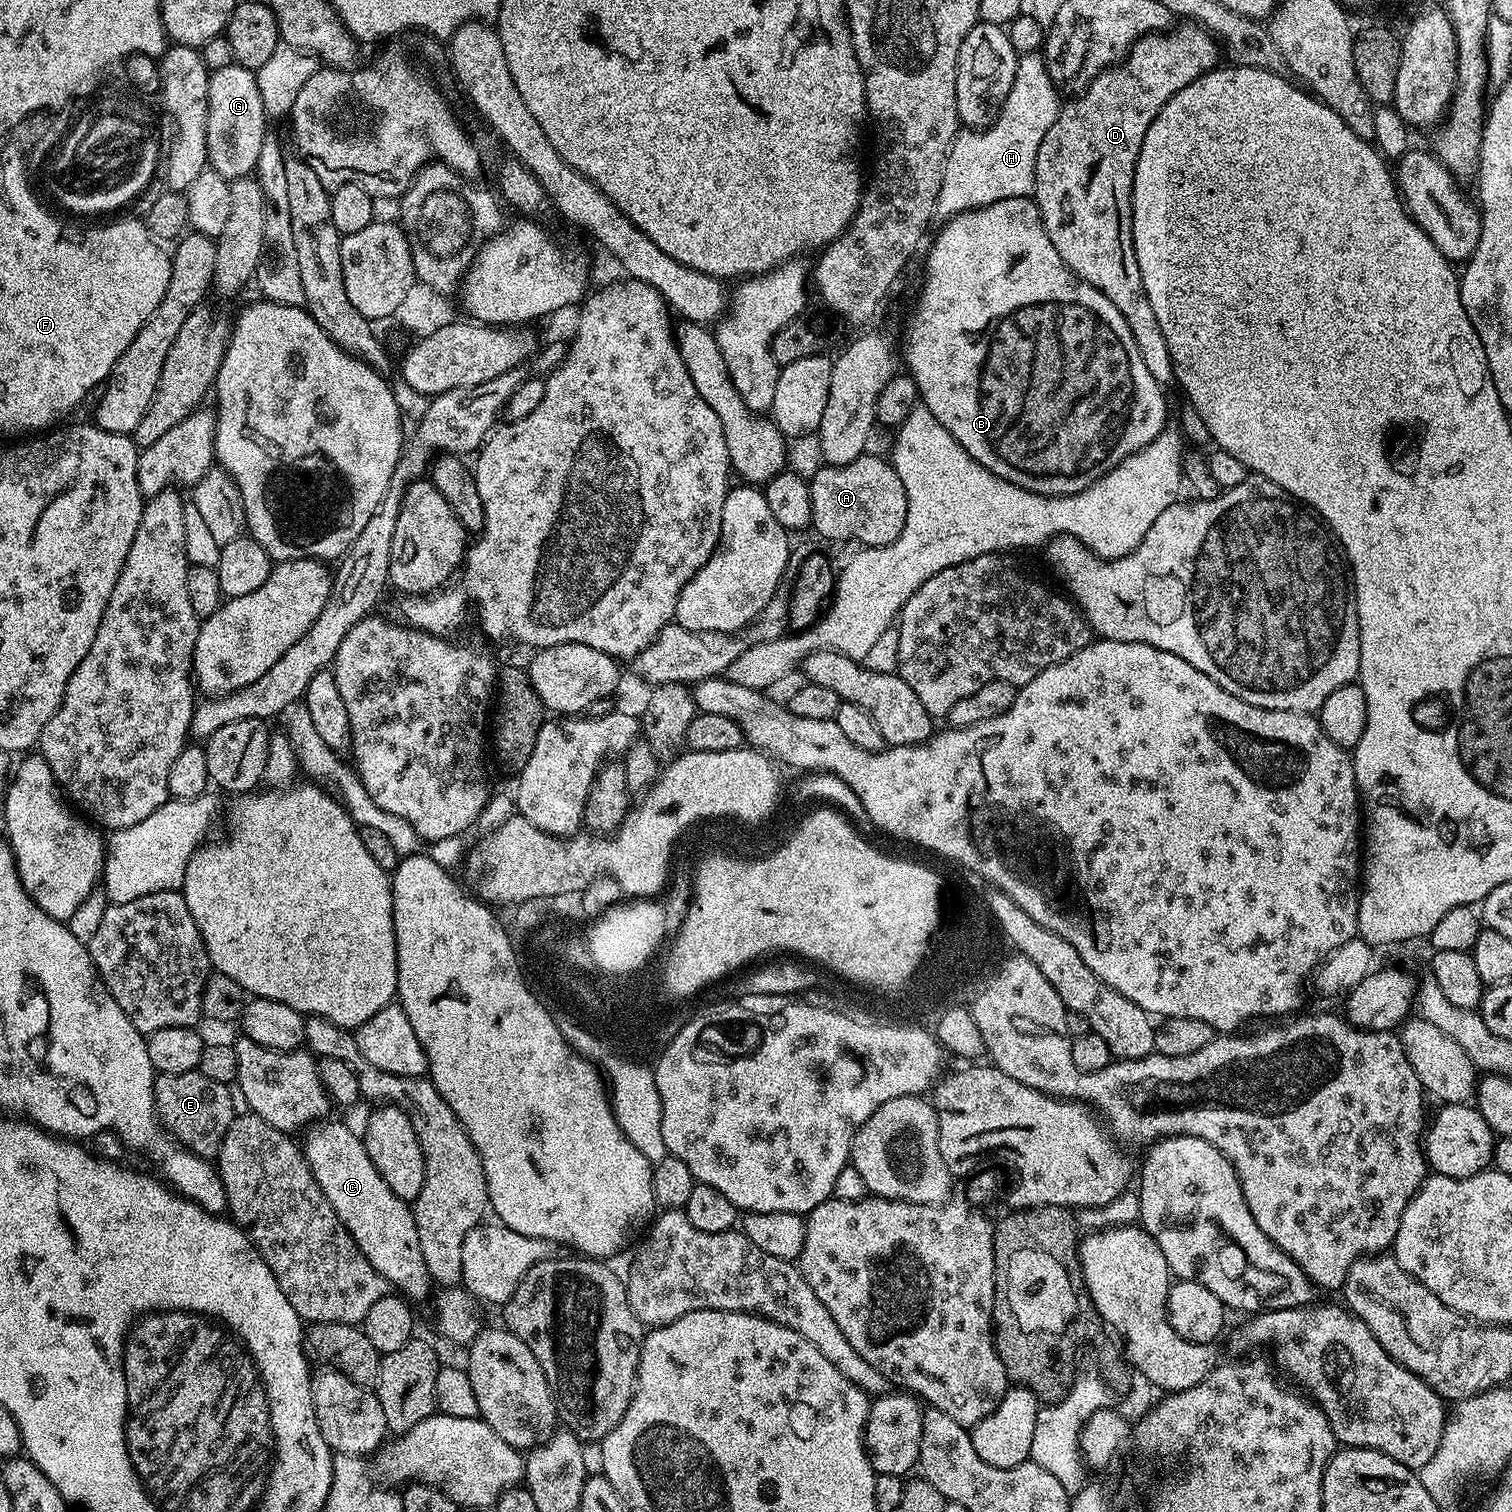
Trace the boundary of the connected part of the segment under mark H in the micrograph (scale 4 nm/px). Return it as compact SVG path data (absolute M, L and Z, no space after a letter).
M1039 51L1023 53L1016 65L1014 86L996 119L986 128L957 132L946 158L935 219L943 222L1006 198L1031 197L1036 191L1038 146L1042 146L1046 130L1054 126L1061 107L1061 93L1046 70L1043 55Z

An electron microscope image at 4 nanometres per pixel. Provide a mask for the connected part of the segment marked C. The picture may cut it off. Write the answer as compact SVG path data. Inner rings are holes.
M332 1119L317 1122L303 1133L303 1136L305 1135L304 1140L302 1139L304 1161L308 1163L308 1168L314 1174L322 1194L326 1194L326 1202L334 1206L334 1214L338 1214L342 1226L346 1226L350 1238L354 1238L358 1250L362 1250L370 1266L374 1266L374 1270L378 1270L378 1274L382 1274L382 1278L386 1278L389 1285L409 1301L417 1302L416 1300L426 1299L428 1291L430 1291L429 1296L433 1291L434 1281L426 1270L426 1258L422 1258L422 1246L418 1242L418 1226L414 1222L412 1204L398 1198L398 1194L394 1194L394 1190L386 1186L386 1178L378 1174L374 1162L370 1162L370 1154L366 1154L363 1139L357 1133L355 1136L346 1125Z

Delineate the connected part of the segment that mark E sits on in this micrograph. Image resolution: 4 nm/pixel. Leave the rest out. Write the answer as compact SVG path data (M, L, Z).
M199 1070L157 1075L154 1102L160 1127L183 1148L205 1158L214 1158L220 1153L222 1138L226 1138L226 1130L230 1130L230 1122L237 1115L228 1085L206 1078Z

